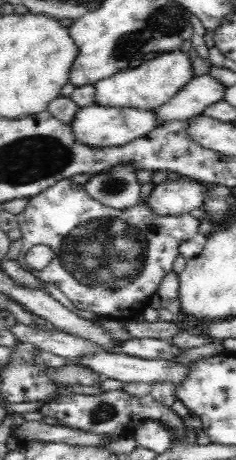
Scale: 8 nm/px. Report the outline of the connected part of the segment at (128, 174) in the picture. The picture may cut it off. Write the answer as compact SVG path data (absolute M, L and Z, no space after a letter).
M115 166L113 170L105 170L99 174L89 176L87 184L84 185L85 193L99 203L107 207L115 207L119 210L126 210L127 207L138 206L141 202L141 184L137 180L138 170L133 166Z

